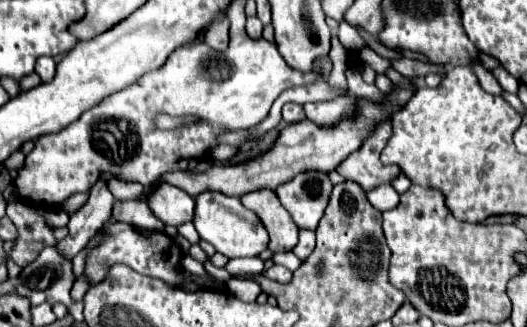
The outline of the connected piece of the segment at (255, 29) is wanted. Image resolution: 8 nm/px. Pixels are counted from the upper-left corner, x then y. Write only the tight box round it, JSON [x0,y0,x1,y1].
[246,16,262,40]

